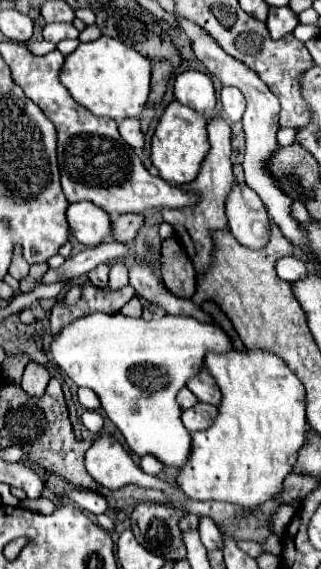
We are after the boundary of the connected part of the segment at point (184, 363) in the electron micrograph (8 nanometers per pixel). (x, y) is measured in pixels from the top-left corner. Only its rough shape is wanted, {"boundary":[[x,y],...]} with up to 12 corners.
{"boundary":[[93,313],[49,343],[139,457],[183,469],[175,401],[231,339],[193,317]]}

